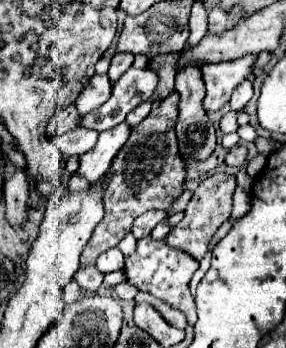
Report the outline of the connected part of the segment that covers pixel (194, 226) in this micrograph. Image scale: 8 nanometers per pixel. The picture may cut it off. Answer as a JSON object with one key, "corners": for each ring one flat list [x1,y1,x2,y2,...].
{"corners":[[214,173,212,177,204,179,198,189,194,191,186,211,184,211,184,219,170,229,170,233,164,237,164,241,174,247,180,249,184,253,188,253,190,257,194,257,196,261,200,261,206,251,208,251,208,243,214,237,214,233,218,231,218,227,230,217,232,213,232,195,236,191,236,177,228,175,228,173]]}

